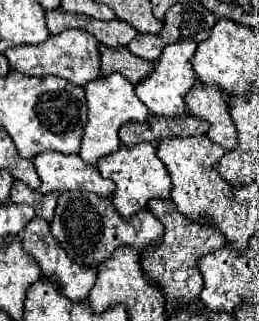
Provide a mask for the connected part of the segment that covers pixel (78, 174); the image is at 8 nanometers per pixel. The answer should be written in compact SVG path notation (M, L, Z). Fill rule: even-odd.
M46 150L40 156L34 156L36 172L42 180L42 186L38 188L42 194L54 192L54 190L88 190L98 196L112 196L114 182L102 178L98 174L98 168L86 166L86 162L80 160L78 154L58 154L54 150Z

